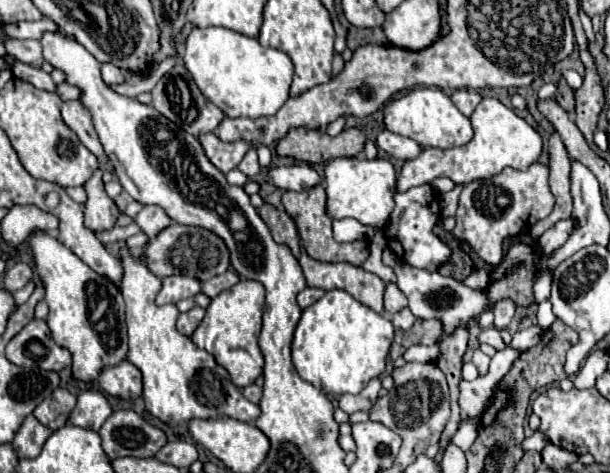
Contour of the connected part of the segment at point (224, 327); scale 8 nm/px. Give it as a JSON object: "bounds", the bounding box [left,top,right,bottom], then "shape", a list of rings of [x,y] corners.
{"bounds":[192,280,264,386],"shape":[[[240,280],[230,290],[224,290],[212,298],[206,308],[206,316],[192,334],[196,346],[210,352],[220,366],[230,374],[230,380],[238,386],[250,386],[264,370],[264,356],[258,348],[258,334],[262,328],[262,310],[264,310],[264,286],[256,280]]]}

